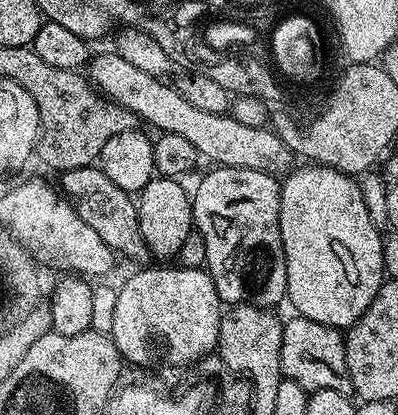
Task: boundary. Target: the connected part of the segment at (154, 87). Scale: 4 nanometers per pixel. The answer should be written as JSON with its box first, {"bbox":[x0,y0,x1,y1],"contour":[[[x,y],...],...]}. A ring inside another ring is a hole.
{"bbox":[88,52,296,176],"contour":[[[113,52],[95,53],[88,63],[88,77],[101,94],[111,98],[116,104],[132,111],[135,119],[155,126],[156,131],[163,134],[176,133],[184,136],[196,152],[214,166],[231,166],[232,168],[248,168],[259,170],[265,174],[282,176],[295,165],[296,156],[280,140],[273,129],[265,125],[249,126],[240,124],[229,113],[203,112],[196,104],[188,104],[184,96],[169,81],[148,76],[148,72],[140,72],[133,64],[128,64],[120,55]]]}

